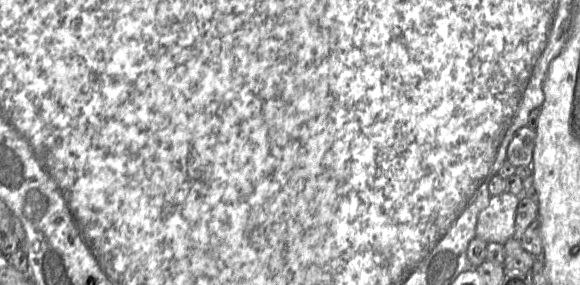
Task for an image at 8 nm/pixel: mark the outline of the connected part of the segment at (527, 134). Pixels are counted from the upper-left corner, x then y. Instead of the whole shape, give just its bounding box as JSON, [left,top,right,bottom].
[506,108,540,167]

